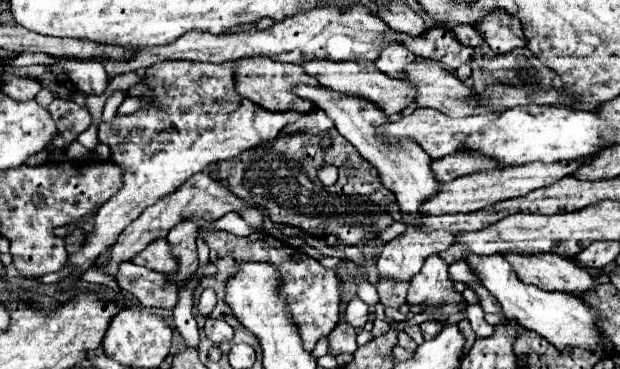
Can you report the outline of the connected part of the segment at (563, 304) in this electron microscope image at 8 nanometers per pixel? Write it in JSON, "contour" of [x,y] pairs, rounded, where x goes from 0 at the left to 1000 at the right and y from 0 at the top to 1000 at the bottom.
{"contour":[[[752,686],[748,707],[755,713],[758,734],[771,751],[771,762],[790,789],[790,799],[800,805],[816,859],[832,864],[842,886],[881,913],[900,946],[906,940],[939,940],[939,946],[968,940],[968,897],[961,892],[961,859],[958,859],[961,848],[948,837],[935,805],[926,805],[919,794],[903,794],[903,789],[887,794],[887,789],[865,783],[861,772],[842,767],[810,686],[787,691],[787,696]]]}

